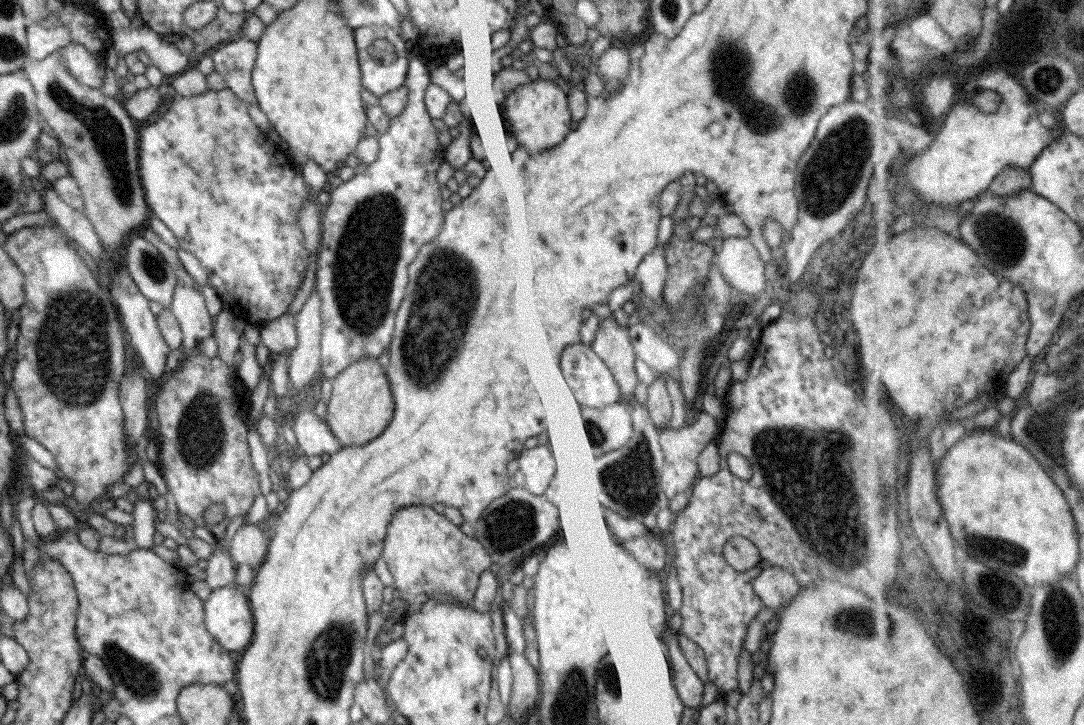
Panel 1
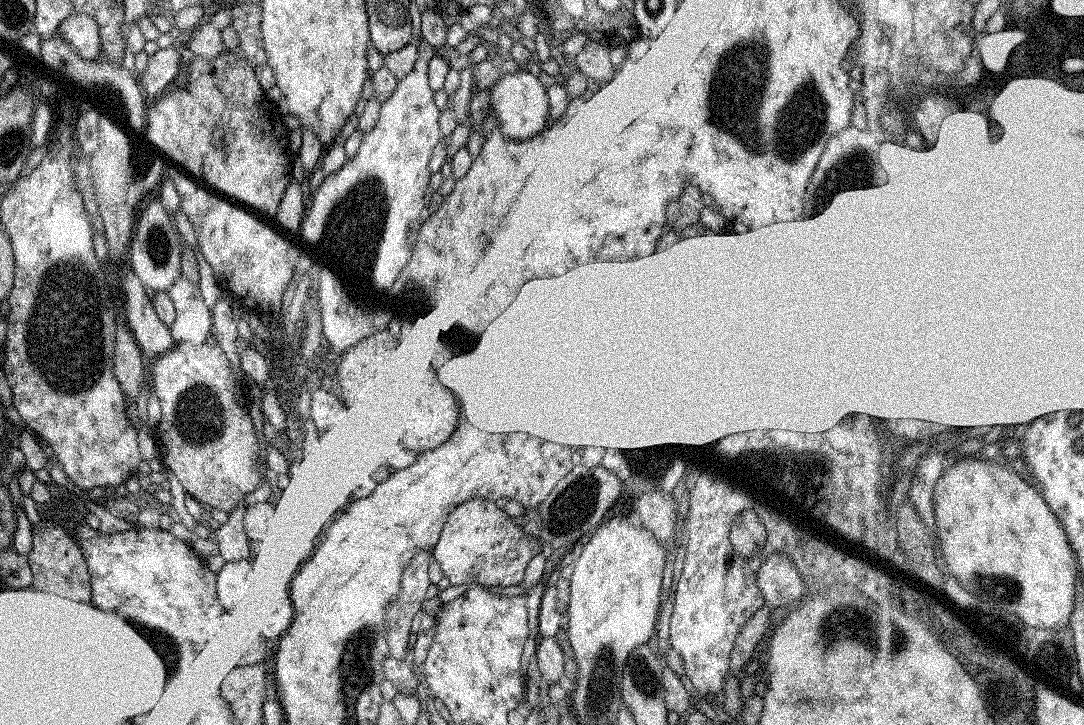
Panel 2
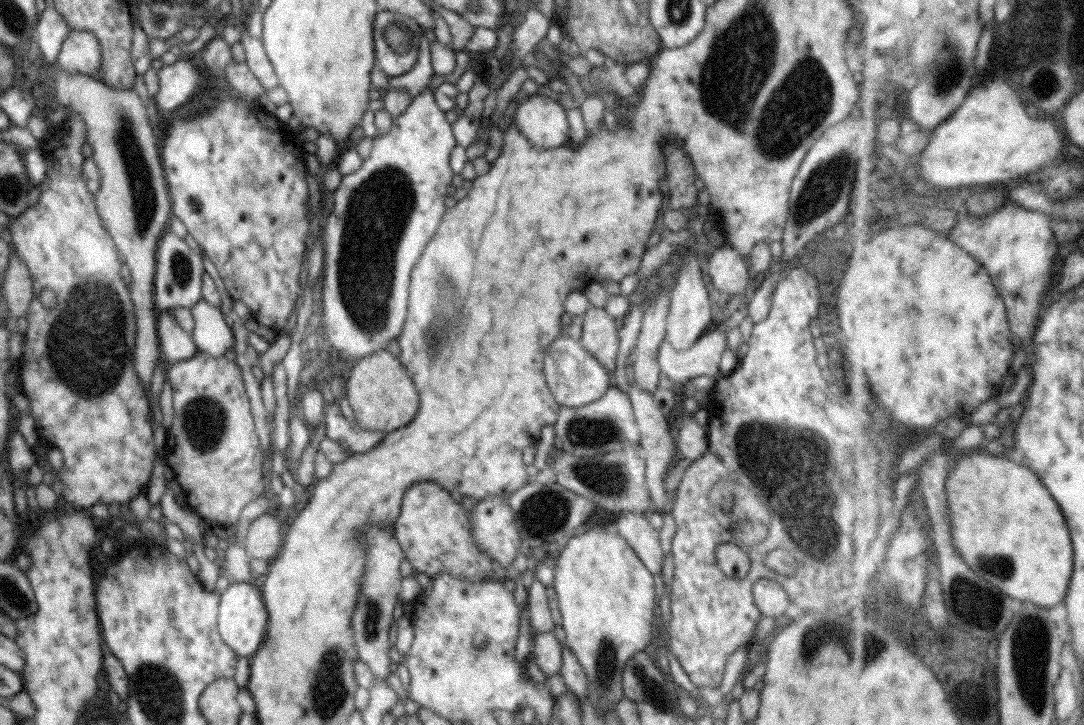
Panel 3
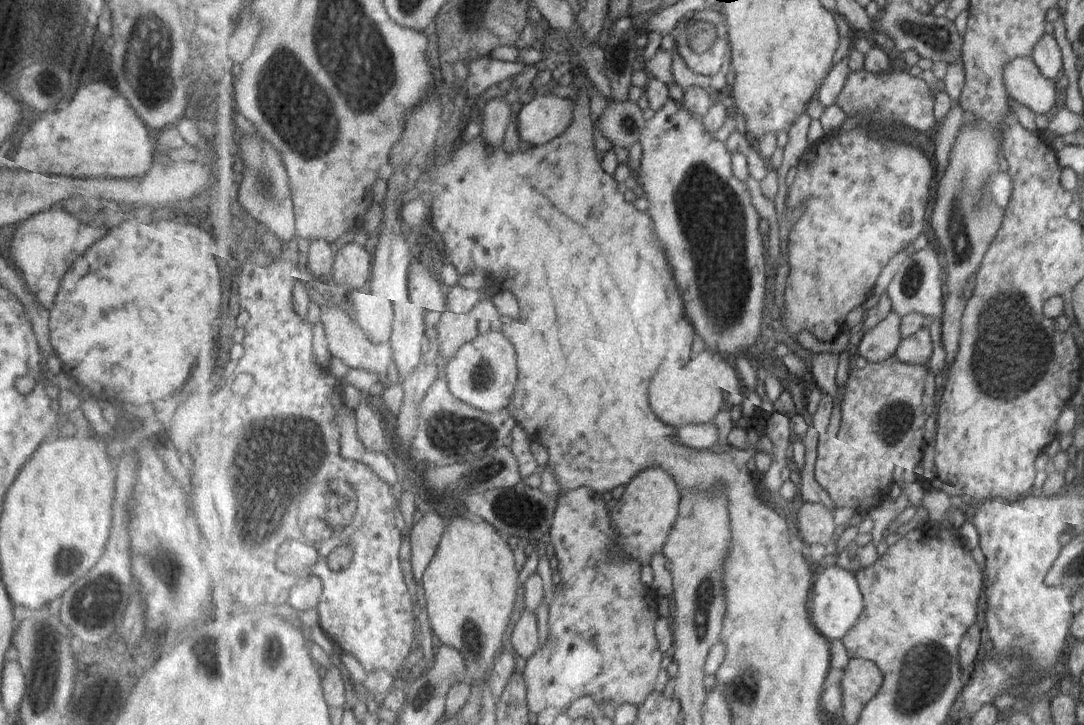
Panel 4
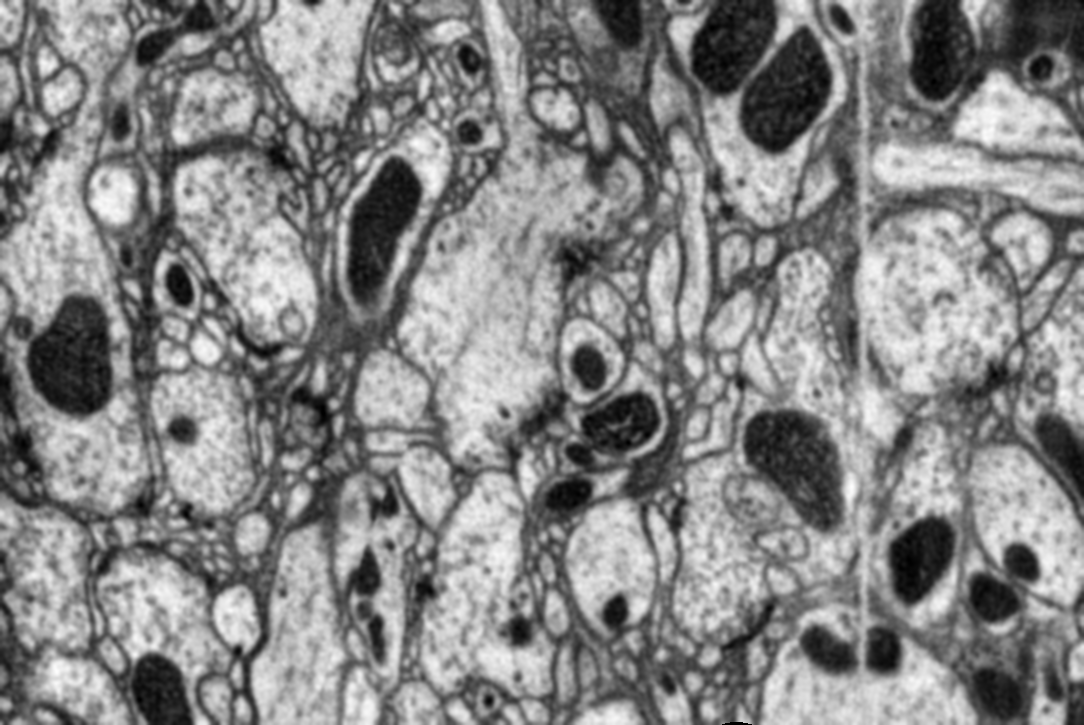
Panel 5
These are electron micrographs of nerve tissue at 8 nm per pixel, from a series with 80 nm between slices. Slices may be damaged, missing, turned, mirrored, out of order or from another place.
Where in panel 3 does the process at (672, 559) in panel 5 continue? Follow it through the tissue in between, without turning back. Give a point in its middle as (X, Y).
(638, 532)

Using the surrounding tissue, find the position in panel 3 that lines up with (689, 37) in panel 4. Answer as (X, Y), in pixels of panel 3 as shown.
(411, 35)

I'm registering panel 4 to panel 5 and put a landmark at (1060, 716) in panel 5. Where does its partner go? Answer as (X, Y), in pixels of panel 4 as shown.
(30, 724)

